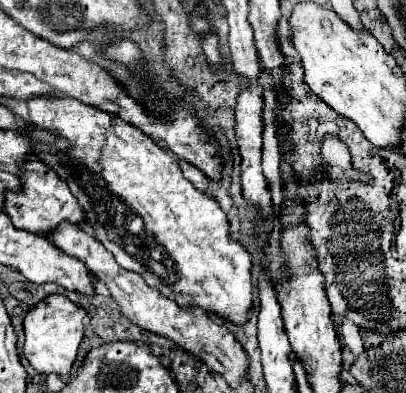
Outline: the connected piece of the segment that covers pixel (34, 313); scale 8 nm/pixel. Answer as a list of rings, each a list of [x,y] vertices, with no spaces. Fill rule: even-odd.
[[[48,295],[46,299],[38,301],[34,307],[28,309],[28,313],[24,315],[24,333],[26,333],[24,355],[28,363],[36,369],[36,373],[40,375],[70,373],[84,337],[84,317],[86,311],[80,305],[72,303],[66,295]]]

